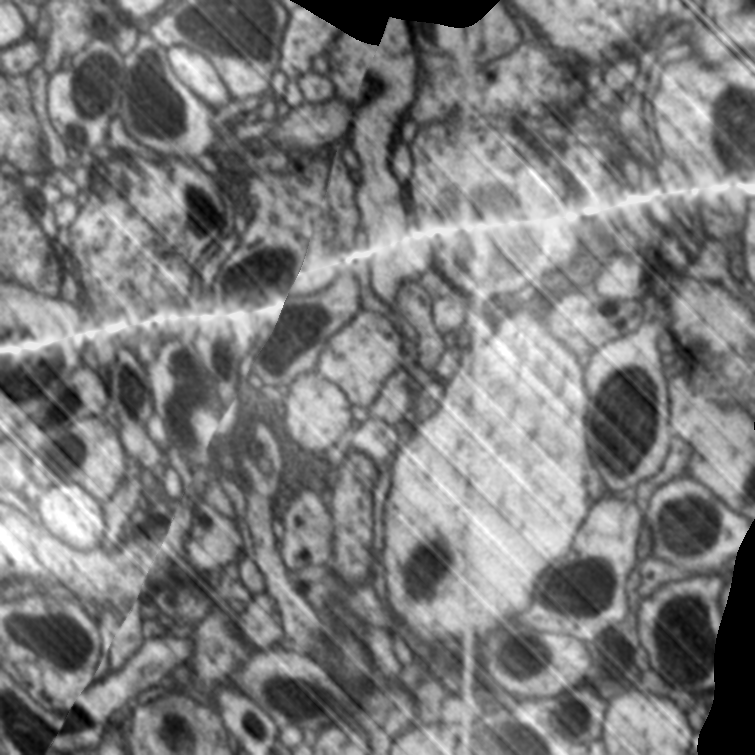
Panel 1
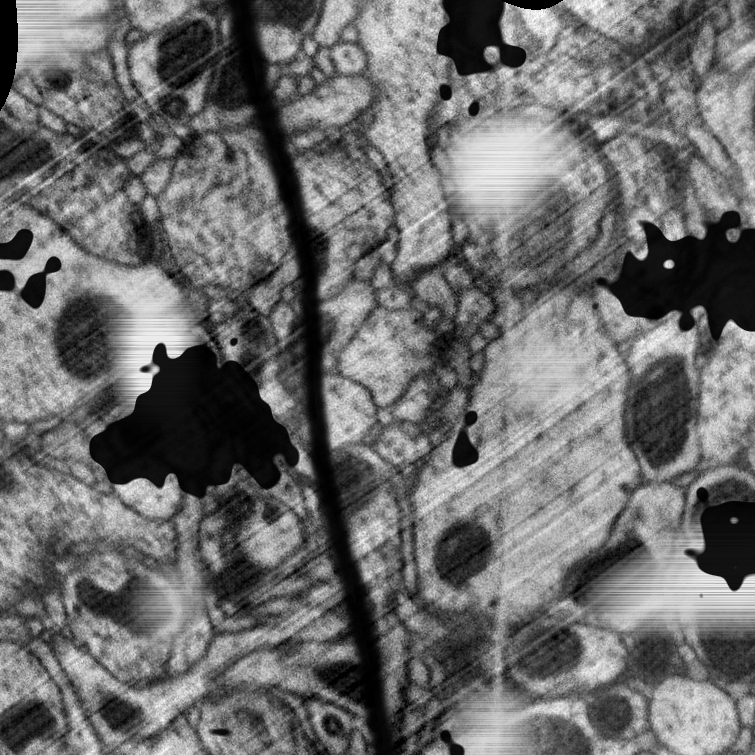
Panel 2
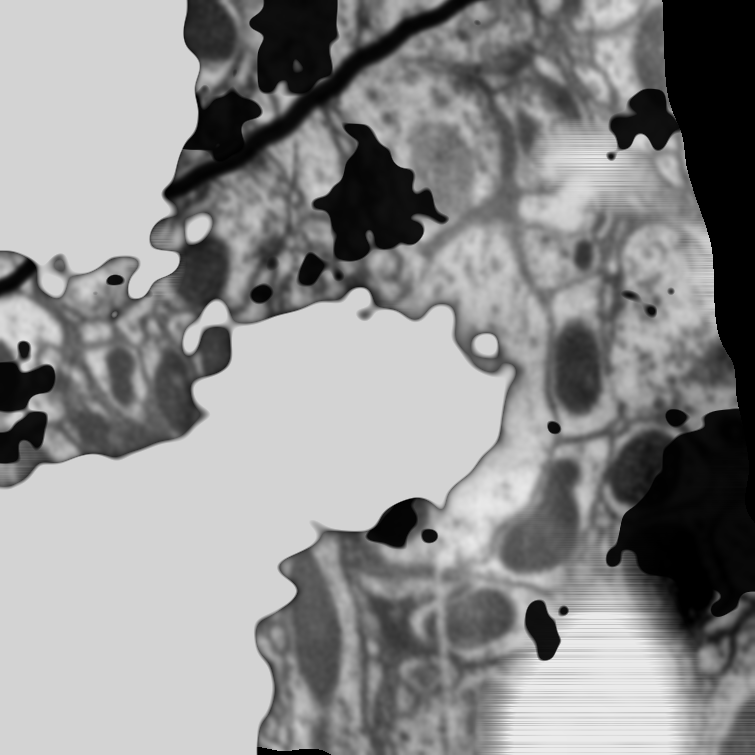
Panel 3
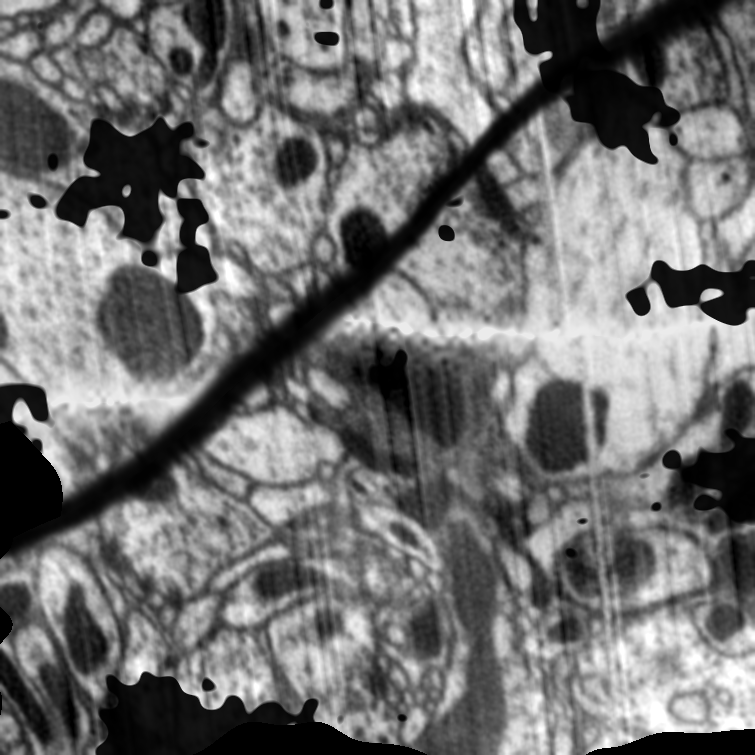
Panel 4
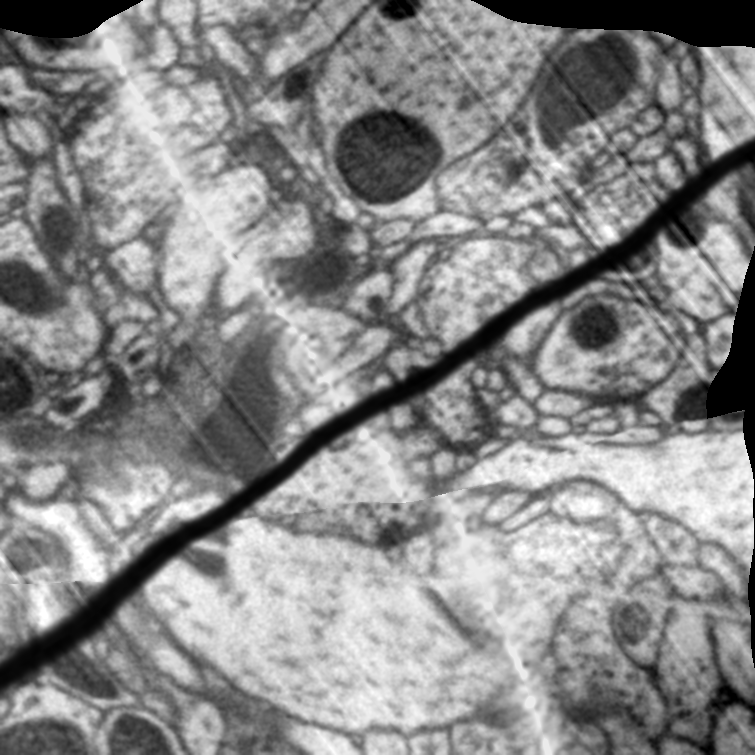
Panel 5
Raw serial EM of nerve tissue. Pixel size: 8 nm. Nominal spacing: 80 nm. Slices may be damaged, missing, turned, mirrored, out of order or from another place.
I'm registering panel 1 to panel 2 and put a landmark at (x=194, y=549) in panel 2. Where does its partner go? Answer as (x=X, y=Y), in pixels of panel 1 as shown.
(x=116, y=579)

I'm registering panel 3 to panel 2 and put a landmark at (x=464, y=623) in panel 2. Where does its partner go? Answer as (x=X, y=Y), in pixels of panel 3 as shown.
(x=406, y=589)

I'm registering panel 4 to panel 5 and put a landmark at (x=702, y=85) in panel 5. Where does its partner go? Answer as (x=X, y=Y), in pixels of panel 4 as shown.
(x=0, y=16)

